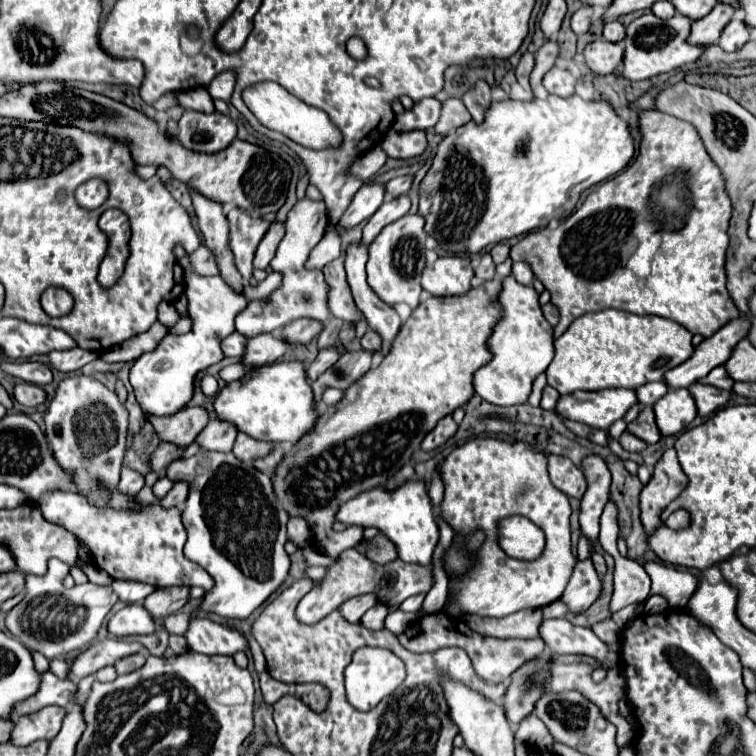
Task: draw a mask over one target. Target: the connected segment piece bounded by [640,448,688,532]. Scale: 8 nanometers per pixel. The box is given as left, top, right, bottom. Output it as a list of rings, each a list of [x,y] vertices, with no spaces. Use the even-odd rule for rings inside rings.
[[[670,448],[654,466],[650,482],[644,486],[640,494],[640,510],[642,510],[642,524],[646,532],[652,532],[660,522],[662,510],[680,496],[680,492],[688,486],[688,476],[678,464],[676,450]]]

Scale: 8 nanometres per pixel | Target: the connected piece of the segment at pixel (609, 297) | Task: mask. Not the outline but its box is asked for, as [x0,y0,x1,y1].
[510,110,740,338]

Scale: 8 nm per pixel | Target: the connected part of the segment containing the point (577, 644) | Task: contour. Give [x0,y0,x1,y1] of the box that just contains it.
[540,618,618,670]

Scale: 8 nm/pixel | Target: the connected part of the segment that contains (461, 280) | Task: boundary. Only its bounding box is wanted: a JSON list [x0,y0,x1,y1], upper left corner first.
[422,256,474,296]

